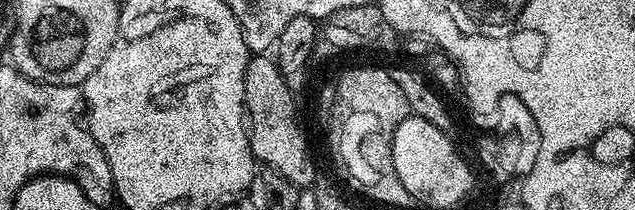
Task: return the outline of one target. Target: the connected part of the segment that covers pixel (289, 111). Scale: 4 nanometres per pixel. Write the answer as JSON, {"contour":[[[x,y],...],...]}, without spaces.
{"contour":[[[251,55],[244,74],[244,98],[250,133],[250,149],[259,165],[267,164],[271,173],[278,173],[288,182],[302,187],[311,177],[310,163],[303,149],[301,132],[295,119],[300,108],[295,93],[284,82],[277,63],[269,55]]]}

